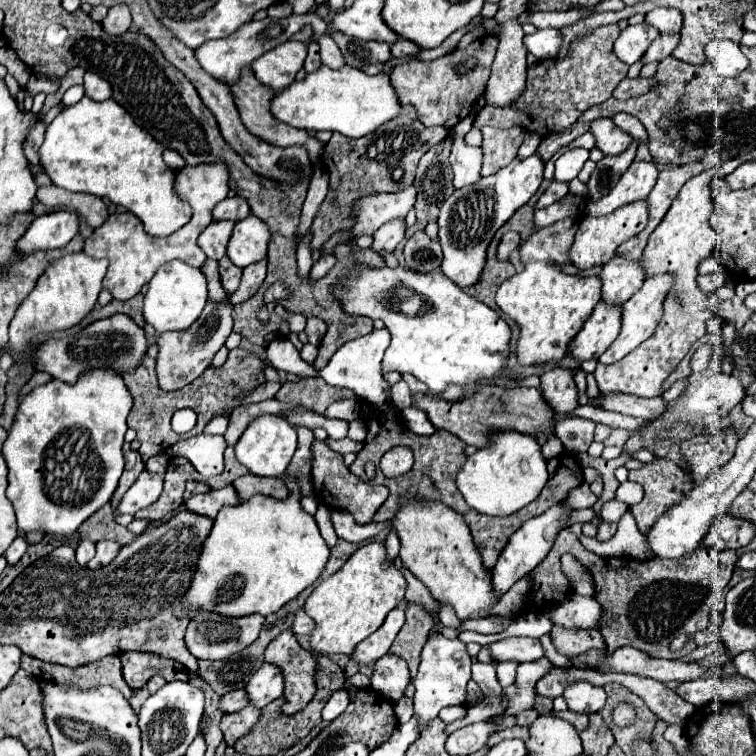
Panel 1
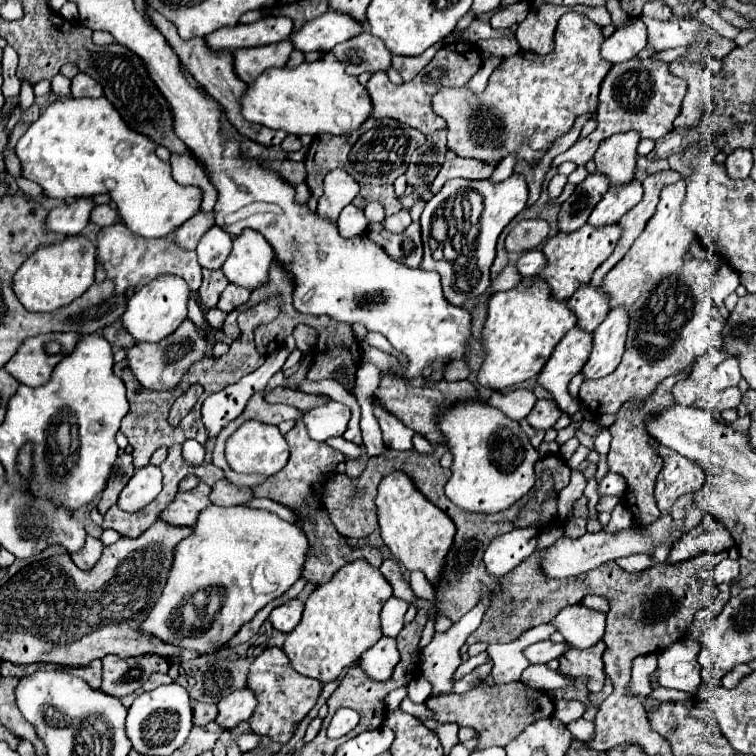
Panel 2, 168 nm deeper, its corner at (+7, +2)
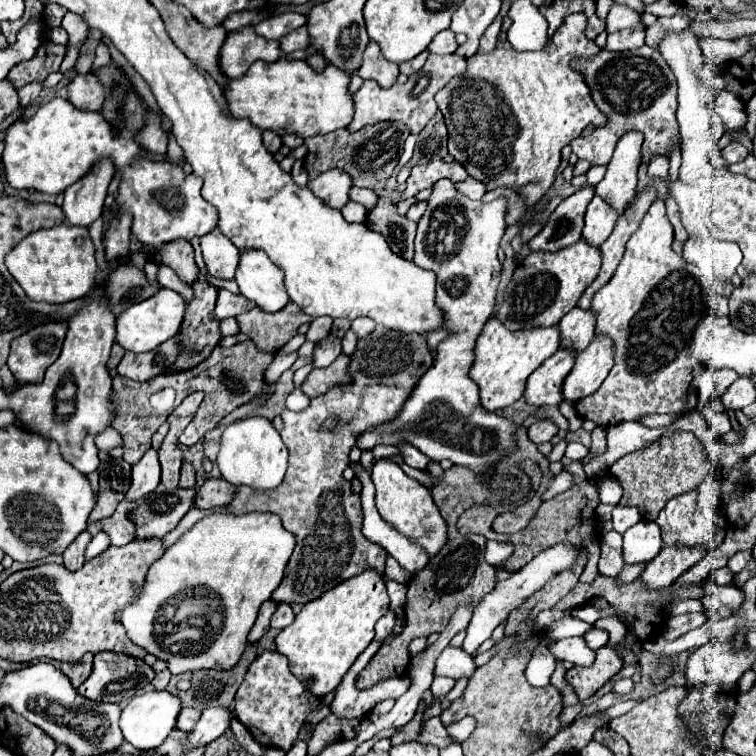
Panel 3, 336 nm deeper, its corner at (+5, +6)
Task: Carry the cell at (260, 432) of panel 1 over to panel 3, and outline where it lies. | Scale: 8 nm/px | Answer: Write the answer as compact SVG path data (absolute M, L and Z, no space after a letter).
M253 416L237 420L223 430L221 448L215 462L221 470L221 478L229 484L245 484L257 490L271 490L283 482L287 470L287 448L281 440L281 434L273 428L271 420L263 416Z

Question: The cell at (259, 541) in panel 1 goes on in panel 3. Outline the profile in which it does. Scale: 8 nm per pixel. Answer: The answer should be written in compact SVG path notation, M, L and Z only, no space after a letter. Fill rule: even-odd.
M209 514L201 518L193 528L189 528L165 554L151 564L145 584L139 590L137 598L123 608L123 628L127 630L127 636L141 648L145 648L155 658L167 662L167 668L171 674L183 674L193 670L231 670L243 656L247 648L247 634L255 624L257 612L265 600L271 598L273 590L279 586L283 578L283 570L287 566L287 560L293 552L295 536L287 534L281 526L279 516L275 514L243 514L243 516L231 516L231 514ZM201 590L207 590L207 596L217 594L221 600L221 612L215 614L215 626L209 624L209 618L191 618L199 620L201 628L181 624L173 628L173 618L167 614L167 606L173 608L173 604L181 604L183 598L199 596Z

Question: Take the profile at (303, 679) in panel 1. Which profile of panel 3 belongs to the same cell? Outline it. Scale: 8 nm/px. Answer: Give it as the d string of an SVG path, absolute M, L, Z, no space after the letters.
M265 650L251 662L245 680L235 694L233 706L237 718L259 744L287 752L295 744L307 716L319 706L319 700L315 700L315 696L307 696L307 686L289 672L285 656Z

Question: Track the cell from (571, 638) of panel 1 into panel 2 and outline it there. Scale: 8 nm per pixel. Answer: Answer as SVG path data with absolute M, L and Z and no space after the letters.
M597 642L593 648L575 648L569 646L567 652L559 658L559 672L565 672L573 678L585 678L589 692L599 692L605 682L601 654L605 650L603 642Z

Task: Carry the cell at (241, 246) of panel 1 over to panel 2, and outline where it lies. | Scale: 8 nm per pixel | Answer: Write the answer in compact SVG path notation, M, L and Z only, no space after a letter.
M245 228L245 232L233 238L231 254L227 256L221 270L229 282L253 290L267 280L271 262L273 248L265 240L265 236L261 236L261 232L253 228Z

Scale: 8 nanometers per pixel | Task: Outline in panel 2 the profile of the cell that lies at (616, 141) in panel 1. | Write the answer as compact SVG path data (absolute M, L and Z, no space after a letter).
M619 132L599 144L593 160L597 170L611 178L611 184L625 184L633 178L639 140L637 132Z

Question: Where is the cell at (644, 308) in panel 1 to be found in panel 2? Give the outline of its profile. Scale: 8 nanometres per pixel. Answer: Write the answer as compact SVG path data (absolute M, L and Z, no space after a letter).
M617 306L609 310L603 324L593 332L593 352L583 368L585 378L603 378L619 366L625 352L629 322L627 308Z

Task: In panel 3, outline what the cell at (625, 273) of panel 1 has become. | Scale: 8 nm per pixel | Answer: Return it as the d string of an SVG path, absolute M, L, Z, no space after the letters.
M573 308L559 322L559 344L573 352L581 352L595 338L595 314L589 310Z

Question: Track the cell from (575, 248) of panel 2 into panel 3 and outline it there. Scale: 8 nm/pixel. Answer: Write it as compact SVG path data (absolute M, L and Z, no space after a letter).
M585 240L563 248L563 252L531 252L515 270L513 280L505 288L503 304L495 312L495 318L511 332L527 328L547 328L557 324L585 292L585 288L597 278L601 268L601 252L587 246Z

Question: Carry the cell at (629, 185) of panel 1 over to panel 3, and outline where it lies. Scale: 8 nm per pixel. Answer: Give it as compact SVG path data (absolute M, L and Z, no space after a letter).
M593 196L585 212L585 228L581 238L587 244L599 248L607 240L607 236L613 232L617 218L619 218L617 212L603 198Z

